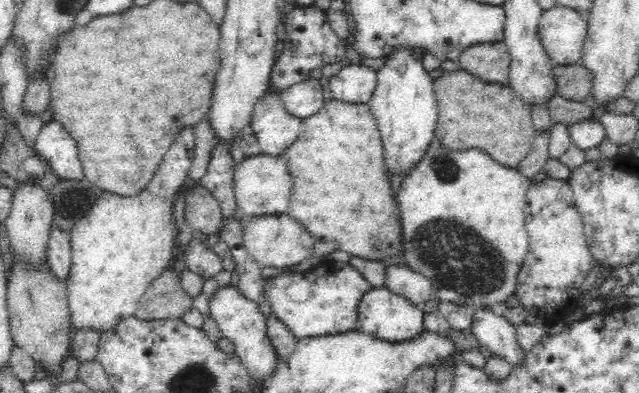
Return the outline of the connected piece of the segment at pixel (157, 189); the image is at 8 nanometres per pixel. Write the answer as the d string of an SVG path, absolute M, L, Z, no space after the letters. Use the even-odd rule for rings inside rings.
M186 128L186 130L182 130L178 136L176 136L176 140L174 140L174 144L170 146L170 150L166 152L166 156L164 156L164 160L162 160L162 164L160 164L160 168L158 168L158 172L154 175L154 178L146 185L144 188L144 192L139 192L138 194L128 195L126 198L119 194L108 194L108 192L103 191L103 193L92 203L92 208L88 211L88 214L85 214L78 222L75 222L69 230L69 239L70 239L70 272L68 272L68 276L66 276L66 286L68 289L68 302L70 309L70 323L72 333L78 332L78 330L96 330L101 334L104 332L108 332L108 330L112 330L118 322L124 320L124 318L135 315L140 299L143 297L143 294L146 292L148 285L155 279L158 278L158 275L166 268L171 267L171 264L174 259L173 249L178 245L176 241L177 236L177 228L174 225L175 218L172 215L172 204L174 204L174 198L176 198L176 194L185 187L184 180L186 180L186 176L188 176L188 168L192 166L193 158L194 158L194 132L192 132L192 128Z

